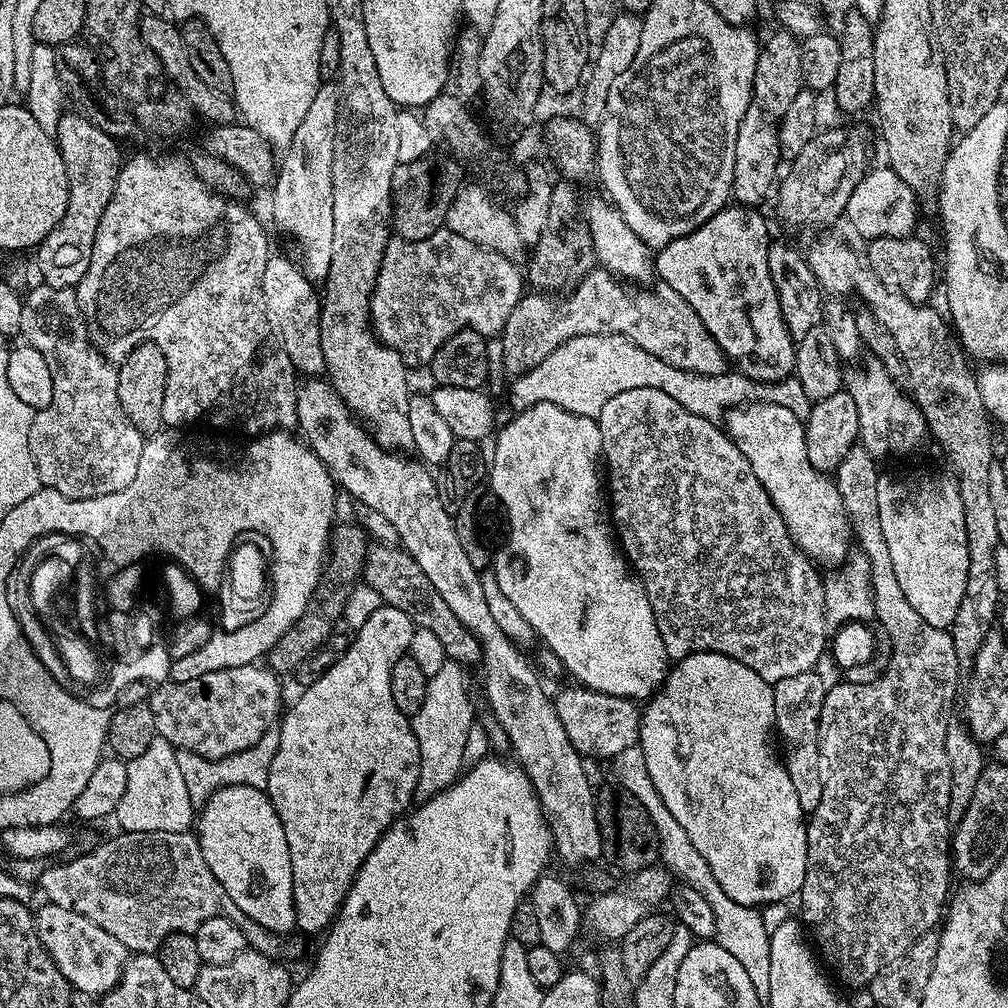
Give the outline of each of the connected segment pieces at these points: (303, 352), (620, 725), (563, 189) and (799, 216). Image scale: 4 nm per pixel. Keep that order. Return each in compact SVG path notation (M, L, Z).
M269 255L266 274L262 274L264 301L268 315L280 337L280 344L286 350L290 362L297 373L308 378L316 378L324 372L322 342L320 341L321 297L314 289L313 281L304 274L304 269L295 259L288 256Z
M583 686L564 688L555 694L554 703L558 719L566 730L569 742L584 758L608 756L615 758L622 750L637 747L640 739L642 708L635 699L614 697Z
M572 182L553 183L550 194L550 210L547 223L536 245L530 248L532 257L526 267L526 280L540 294L564 294L575 288L586 274L597 267L594 238L590 238L588 223L582 211L582 196L576 193L577 185Z
M832 128L829 132L817 131L814 139L802 146L800 155L791 161L788 177L781 179L776 196L776 212L784 224L792 228L816 228L819 224L832 224L836 219L845 215L850 194L854 194L854 186L869 171L868 136L860 128Z

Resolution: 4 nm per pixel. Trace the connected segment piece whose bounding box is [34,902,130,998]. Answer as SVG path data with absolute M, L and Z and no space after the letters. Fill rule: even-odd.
M47 902L41 905L34 912L38 938L73 989L93 998L99 998L110 991L119 982L124 965L130 959L128 948L122 946L114 934L106 934L102 926L94 926L90 918L82 918L82 914L74 914L74 910L65 910L63 906Z

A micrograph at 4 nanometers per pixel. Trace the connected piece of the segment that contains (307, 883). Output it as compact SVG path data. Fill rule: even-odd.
M383 606L374 611L366 622L362 623L360 628L355 629L351 637L348 648L338 659L332 663L309 688L305 688L304 693L298 702L294 702L283 713L279 721L278 729L280 737L278 738L278 750L274 755L274 760L270 762L270 774L267 786L267 794L278 818L284 823L286 830L286 846L290 846L290 866L292 867L292 897L294 898L294 910L296 911L296 928L304 932L320 932L331 925L336 919L337 912L344 904L346 894L370 850L380 841L380 835L390 827L393 820L405 815L409 811L416 794L416 783L418 782L418 770L420 769L420 755L418 754L418 738L414 738L414 730L409 717L394 706L394 698L390 695L390 670L394 670L394 662L402 658L410 646L412 637L413 623L402 610Z

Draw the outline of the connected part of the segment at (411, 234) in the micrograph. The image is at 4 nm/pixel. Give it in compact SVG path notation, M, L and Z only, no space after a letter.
M421 158L401 162L392 171L392 228L399 239L430 238L430 234L445 227L448 207L462 187L461 165L455 159L445 159L445 164L440 164L437 168L430 161L431 159Z

